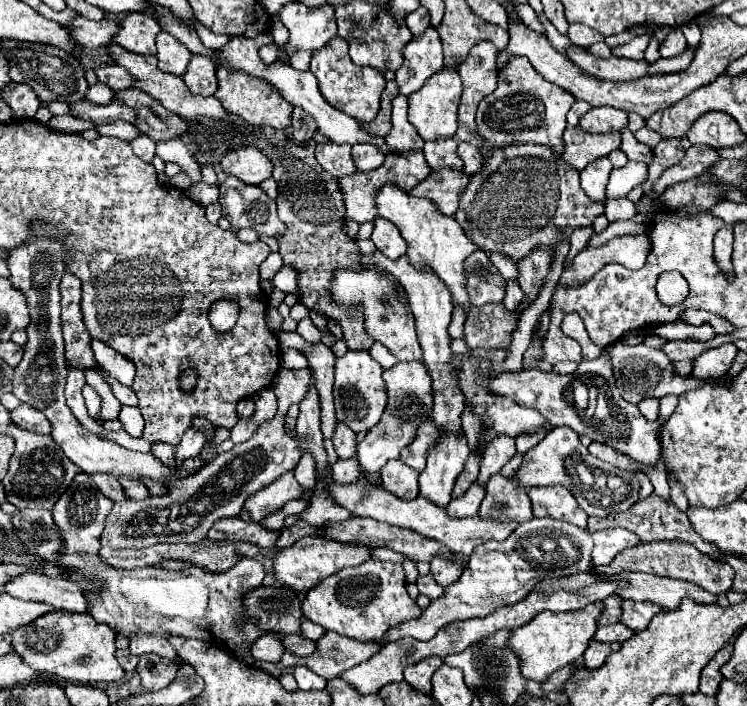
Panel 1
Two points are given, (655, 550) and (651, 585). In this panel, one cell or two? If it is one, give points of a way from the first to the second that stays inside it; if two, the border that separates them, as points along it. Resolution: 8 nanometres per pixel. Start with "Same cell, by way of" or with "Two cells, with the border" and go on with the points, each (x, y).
Two cells, with the border (595, 574), (618, 576), (623, 572), (649, 573), (660, 577), (671, 577), (681, 579), (682, 581), (689, 581), (716, 596)

